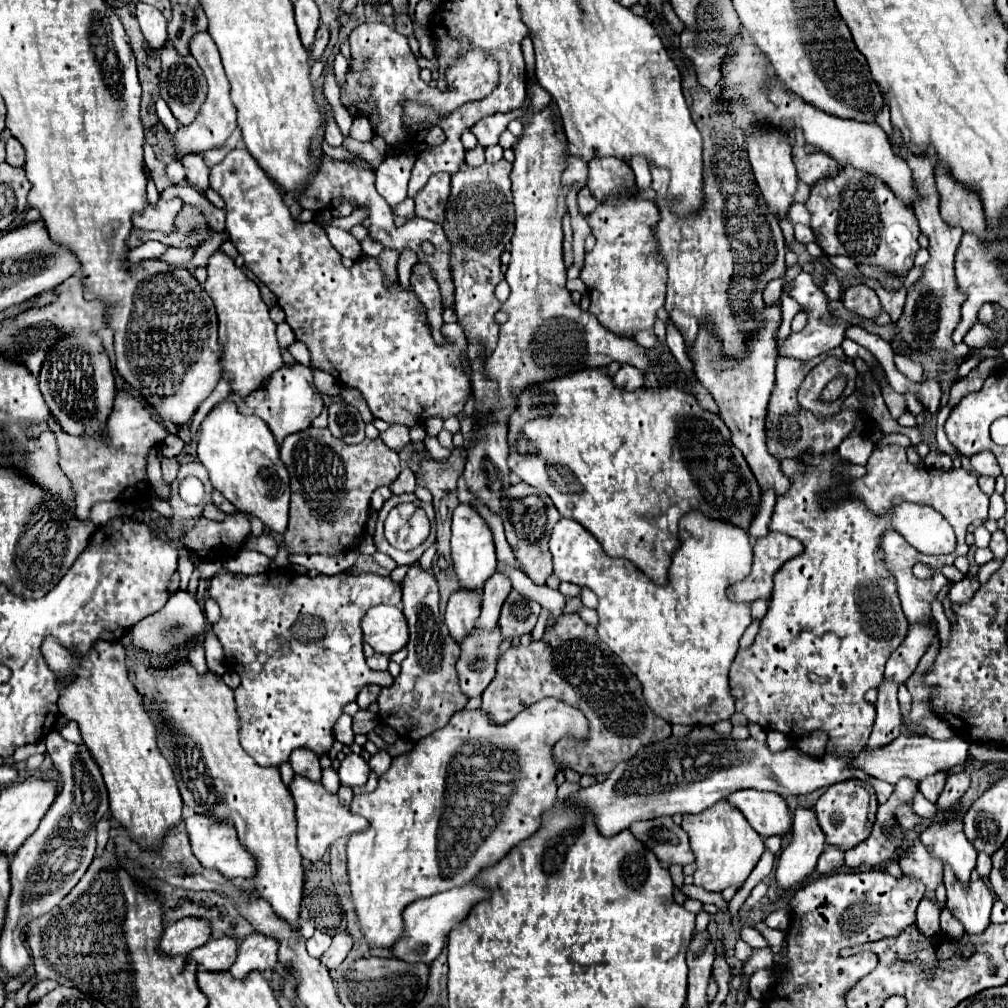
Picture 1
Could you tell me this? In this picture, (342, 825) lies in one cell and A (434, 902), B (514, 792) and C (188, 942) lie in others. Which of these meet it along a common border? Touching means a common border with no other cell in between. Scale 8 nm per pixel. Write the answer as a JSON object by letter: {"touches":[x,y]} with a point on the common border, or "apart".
{"A":"apart","B":{"touches":[360,815]},"C":"apart"}

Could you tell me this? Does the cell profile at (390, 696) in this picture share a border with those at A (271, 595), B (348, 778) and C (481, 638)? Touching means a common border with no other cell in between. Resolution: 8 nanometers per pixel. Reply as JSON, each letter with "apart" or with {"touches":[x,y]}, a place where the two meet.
{"A":{"touches":[402,593]},"B":"apart","C":{"touches":[457,674]}}

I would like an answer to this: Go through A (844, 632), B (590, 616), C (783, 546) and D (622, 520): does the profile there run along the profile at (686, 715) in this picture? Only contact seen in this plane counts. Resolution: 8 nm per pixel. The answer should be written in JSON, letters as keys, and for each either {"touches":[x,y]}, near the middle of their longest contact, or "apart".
{"A":{"touches":[730,666]},"B":{"touches":[598,618]},"C":{"touches":[741,580]},"D":{"touches":[672,552]}}

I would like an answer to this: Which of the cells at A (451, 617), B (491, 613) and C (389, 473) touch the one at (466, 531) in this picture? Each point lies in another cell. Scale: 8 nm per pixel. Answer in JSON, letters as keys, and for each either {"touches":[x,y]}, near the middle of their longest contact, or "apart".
{"A":{"touches":[470,589]},"B":{"touches":[489,577]},"C":"apart"}

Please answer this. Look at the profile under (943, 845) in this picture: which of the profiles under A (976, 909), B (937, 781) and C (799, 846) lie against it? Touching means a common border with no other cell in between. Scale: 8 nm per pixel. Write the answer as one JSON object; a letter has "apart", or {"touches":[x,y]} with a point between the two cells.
{"A":{"touches":[957,877]},"B":"apart","C":"apart"}

